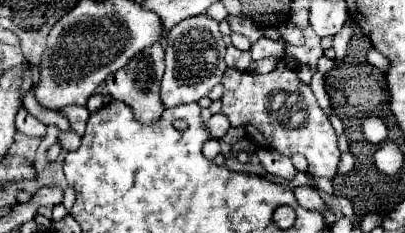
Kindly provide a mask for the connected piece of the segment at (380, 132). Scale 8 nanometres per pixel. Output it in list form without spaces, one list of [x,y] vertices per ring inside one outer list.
[[[367,117],[363,121],[363,131],[365,131],[365,137],[377,145],[387,137],[387,127],[379,117]]]

